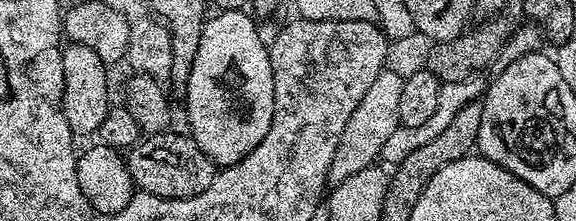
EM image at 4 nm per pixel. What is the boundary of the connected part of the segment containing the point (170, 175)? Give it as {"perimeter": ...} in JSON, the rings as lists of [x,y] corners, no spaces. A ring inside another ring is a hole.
{"perimeter":[[[185,133],[152,134],[143,137],[128,154],[130,175],[135,187],[143,194],[161,198],[187,198],[196,196],[212,184],[216,163]]]}

